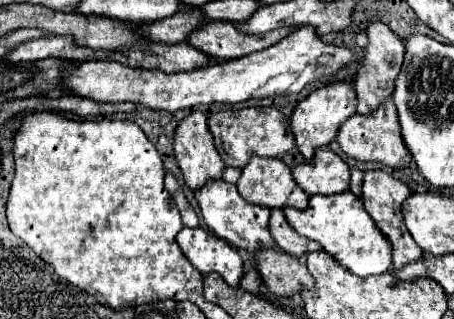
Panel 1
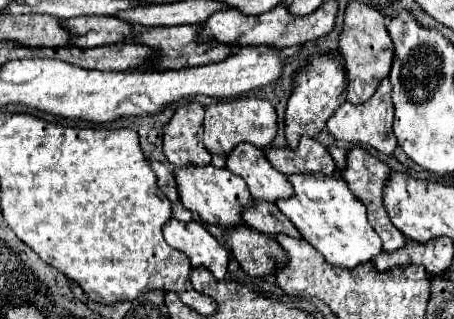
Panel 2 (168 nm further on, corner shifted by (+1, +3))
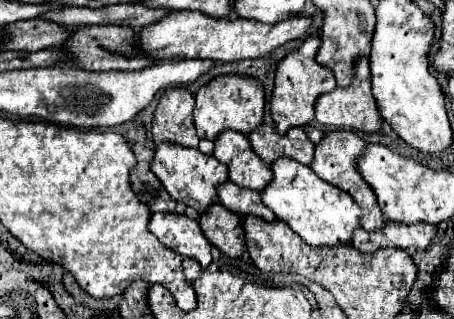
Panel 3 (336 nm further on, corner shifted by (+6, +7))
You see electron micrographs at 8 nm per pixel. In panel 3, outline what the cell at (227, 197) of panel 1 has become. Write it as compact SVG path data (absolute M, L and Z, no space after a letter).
M160 144L156 146L156 154L152 160L152 172L160 178L168 194L190 208L194 208L198 214L206 212L206 208L214 206L218 200L218 186L228 182L228 166L220 164L214 156L206 156L200 150L194 148L180 148L172 144Z

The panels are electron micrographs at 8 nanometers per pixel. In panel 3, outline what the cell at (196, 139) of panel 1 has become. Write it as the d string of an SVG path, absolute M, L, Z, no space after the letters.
M186 88L166 90L154 112L152 134L154 142L170 142L188 148L198 148L198 136L192 120L194 94Z

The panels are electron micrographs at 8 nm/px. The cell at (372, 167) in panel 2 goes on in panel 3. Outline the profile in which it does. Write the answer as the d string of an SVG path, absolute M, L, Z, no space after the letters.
M350 130L326 132L322 142L316 146L316 156L314 156L314 162L310 164L310 168L328 184L334 184L340 190L348 192L354 198L354 202L362 208L362 218L360 218L362 228L368 232L376 232L376 230L384 228L386 220L384 220L384 214L380 212L380 206L376 202L376 194L372 192L372 188L366 184L366 180L358 172L358 156L362 156L364 150L366 150L366 142Z

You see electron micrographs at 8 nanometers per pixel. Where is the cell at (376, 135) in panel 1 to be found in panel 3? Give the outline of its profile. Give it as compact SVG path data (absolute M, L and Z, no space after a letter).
M358 60L356 62L356 78L348 88L336 88L320 100L316 100L316 120L324 126L334 126L334 128L344 128L344 130L358 130L366 134L374 134L382 130L382 116L378 112L376 98L372 94L372 76L370 76L370 62L368 60Z

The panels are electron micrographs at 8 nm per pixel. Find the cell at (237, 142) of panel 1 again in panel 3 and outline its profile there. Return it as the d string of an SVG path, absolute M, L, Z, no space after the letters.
M238 74L218 76L210 84L202 86L196 92L196 108L194 108L194 124L198 138L216 140L224 130L236 130L242 134L250 134L260 128L264 122L264 88L258 80Z

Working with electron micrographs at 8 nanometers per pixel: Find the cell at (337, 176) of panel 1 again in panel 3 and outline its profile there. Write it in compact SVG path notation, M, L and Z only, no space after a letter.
M263 123L260 128L248 134L248 140L250 140L254 152L266 164L274 164L282 156L294 158L306 166L312 164L312 160L314 160L316 146L310 142L304 128L290 128L284 136L280 136L273 127Z

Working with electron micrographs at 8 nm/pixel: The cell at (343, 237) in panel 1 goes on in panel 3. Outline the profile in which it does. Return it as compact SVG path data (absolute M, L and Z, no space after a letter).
M292 158L276 160L276 164L272 164L272 172L274 178L260 196L278 220L284 220L312 248L332 248L352 242L356 228L360 228L360 208L356 208L356 202L346 192L326 184L310 166L304 166Z

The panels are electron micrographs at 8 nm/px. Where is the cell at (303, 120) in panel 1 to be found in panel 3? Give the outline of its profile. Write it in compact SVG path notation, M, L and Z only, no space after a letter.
M320 36L308 38L298 50L290 52L284 60L280 60L278 70L276 70L276 82L274 82L274 92L270 100L270 110L272 118L276 124L278 134L286 134L294 126L306 126L312 124L314 120L314 104L318 96L324 92L330 92L336 88L336 78L334 72L320 62L316 62L316 54L320 50Z

